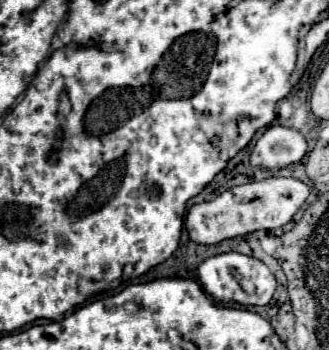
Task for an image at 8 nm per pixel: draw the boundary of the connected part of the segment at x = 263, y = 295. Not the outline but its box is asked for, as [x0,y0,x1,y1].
[196,252,276,306]

